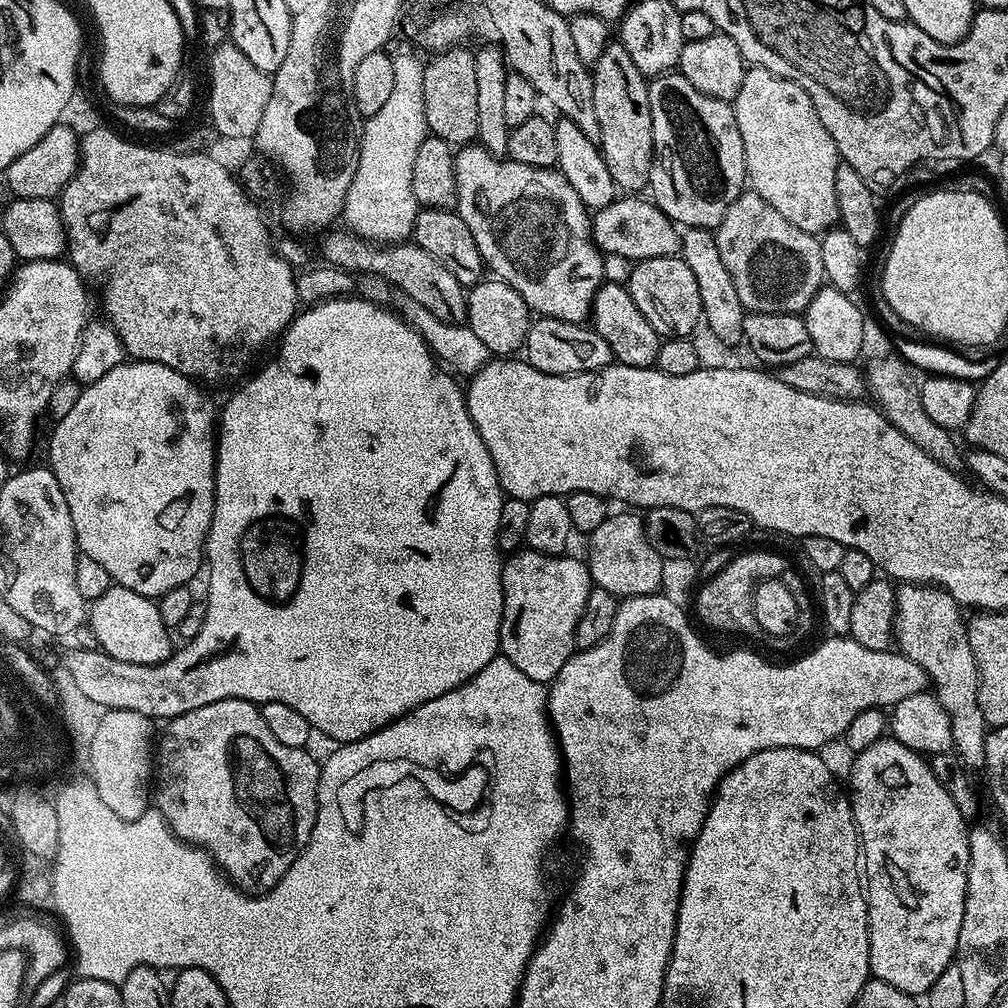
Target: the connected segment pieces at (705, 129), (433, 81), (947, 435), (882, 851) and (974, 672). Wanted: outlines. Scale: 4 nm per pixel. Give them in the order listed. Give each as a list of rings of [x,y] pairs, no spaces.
[[[678,70],[651,77],[648,97],[656,151],[651,199],[677,225],[715,230],[734,198],[746,188],[746,162],[735,107],[694,90]]]
[[[468,46],[445,48],[443,52],[433,55],[432,61],[427,61],[422,82],[422,98],[424,113],[431,135],[442,138],[453,146],[467,146],[476,140],[478,134],[478,81],[474,75],[475,51]]]
[[[889,354],[886,358],[877,360],[869,359],[867,363],[866,388],[870,396],[872,392],[873,398],[871,397],[871,399],[874,401],[875,407],[879,408],[882,415],[895,428],[902,430],[902,434],[906,434],[906,438],[910,438],[910,442],[914,442],[914,446],[926,450],[926,454],[930,454],[930,458],[934,458],[934,462],[946,466],[952,472],[963,473],[966,468],[965,453],[963,451],[960,453],[960,448],[956,445],[955,438],[952,437],[955,435],[949,429],[938,426],[938,422],[934,422],[934,418],[930,418],[930,414],[926,414],[926,409],[922,407],[917,377],[912,377],[913,369],[896,354]]]
[[[885,738],[874,742],[866,750],[855,753],[852,764],[852,792],[850,788],[850,803],[852,816],[856,820],[856,830],[862,849],[862,876],[866,881],[866,899],[868,901],[868,966],[871,975],[884,984],[894,986],[913,998],[923,997],[938,982],[938,974],[953,963],[958,946],[958,930],[962,930],[962,914],[966,906],[966,870],[970,850],[968,849],[968,828],[964,815],[958,810],[954,798],[946,794],[946,790],[934,778],[932,765],[921,753],[902,746],[902,742]]]
[[[901,583],[896,588],[896,627],[894,640],[899,651],[909,656],[922,670],[926,670],[934,694],[942,702],[946,714],[950,718],[950,734],[952,746],[957,756],[969,770],[979,769],[984,762],[984,743],[990,731],[986,709],[980,702],[980,671],[974,658],[974,650],[970,650],[970,638],[966,616],[962,605],[944,589],[930,584]]]

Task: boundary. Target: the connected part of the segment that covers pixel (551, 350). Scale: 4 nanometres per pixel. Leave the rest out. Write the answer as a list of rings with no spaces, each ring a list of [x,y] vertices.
[[[540,316],[529,323],[522,356],[530,366],[555,376],[573,376],[579,372],[602,370],[614,360],[606,338],[602,338],[602,334],[598,334],[595,328],[587,323],[575,324],[549,316]]]

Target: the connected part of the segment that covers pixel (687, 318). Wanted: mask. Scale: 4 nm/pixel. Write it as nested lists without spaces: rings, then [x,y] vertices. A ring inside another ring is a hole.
[[[679,255],[635,261],[626,287],[630,298],[634,298],[634,306],[646,314],[646,322],[654,326],[660,337],[688,338],[696,327],[701,327],[704,311],[702,294],[698,294],[698,278],[694,278],[690,266]]]

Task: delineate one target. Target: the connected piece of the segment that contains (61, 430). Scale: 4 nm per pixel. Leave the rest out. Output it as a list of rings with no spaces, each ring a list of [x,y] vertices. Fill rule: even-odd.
[[[129,359],[123,364],[114,366],[114,370],[110,370],[107,374],[102,374],[102,378],[98,378],[98,382],[90,382],[83,385],[78,394],[78,402],[74,402],[72,409],[62,419],[55,421],[54,424],[56,429],[52,432],[52,442],[48,446],[48,460],[46,460],[46,464],[47,467],[51,468],[54,478],[58,478],[58,486],[62,486],[62,494],[66,494],[66,506],[70,506],[70,522],[74,522],[77,549],[83,555],[95,558],[106,569],[106,574],[110,574],[113,585],[125,588],[126,590],[134,590],[134,594],[159,598],[178,586],[183,584],[191,585],[193,583],[192,579],[199,572],[201,575],[202,565],[206,560],[208,531],[210,530],[210,522],[214,514],[214,502],[216,501],[216,441],[214,439],[214,408],[212,412],[212,404],[200,393],[200,388],[201,385],[197,381],[189,380],[187,376],[182,375],[178,370],[170,370],[170,366],[162,366],[158,362],[150,362],[149,360]]]

